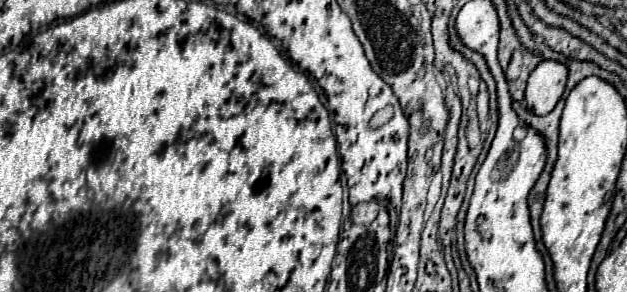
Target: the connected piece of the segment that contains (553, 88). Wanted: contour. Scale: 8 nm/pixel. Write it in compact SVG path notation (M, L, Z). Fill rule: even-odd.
M543 60L527 80L525 90L527 108L537 116L549 114L563 96L565 82L567 82L567 68L559 62Z

